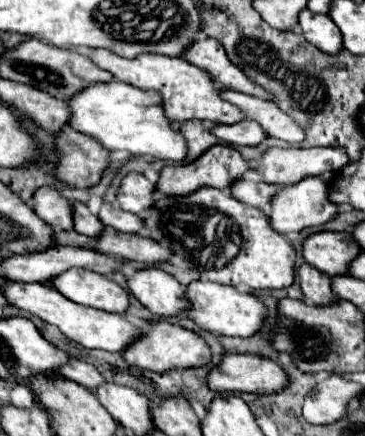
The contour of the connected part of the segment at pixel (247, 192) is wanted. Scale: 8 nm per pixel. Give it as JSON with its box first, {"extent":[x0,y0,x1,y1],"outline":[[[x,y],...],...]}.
{"extent":[229,170,281,211],"outline":[[[250,170],[244,177],[231,183],[229,193],[237,201],[241,201],[249,207],[257,207],[257,209],[267,211],[271,195],[275,195],[279,189],[281,189],[281,185],[269,185],[257,172]]]}

